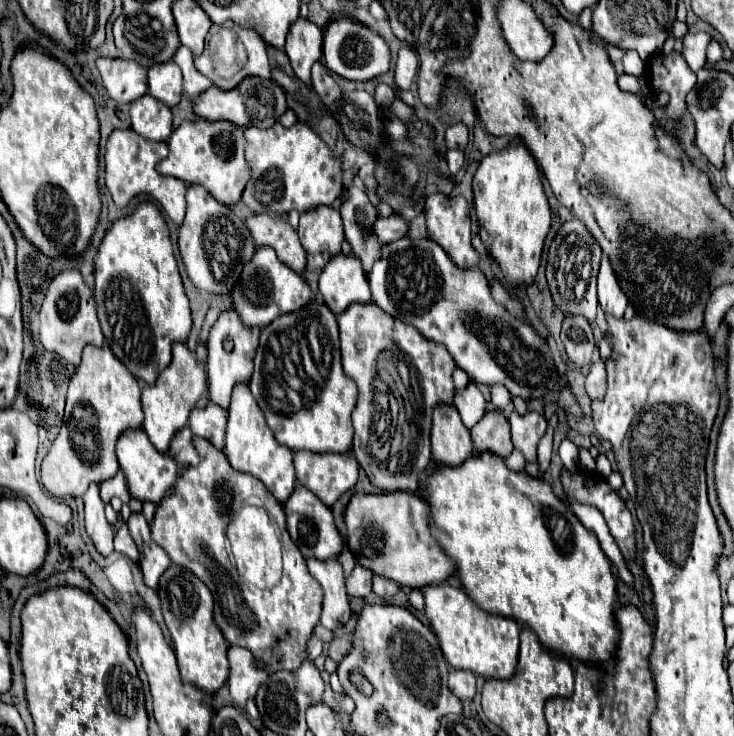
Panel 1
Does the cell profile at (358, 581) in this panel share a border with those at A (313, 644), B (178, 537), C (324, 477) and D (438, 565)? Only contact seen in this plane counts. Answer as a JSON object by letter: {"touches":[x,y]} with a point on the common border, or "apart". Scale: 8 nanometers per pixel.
{"A":"apart","B":"apart","C":"apart","D":{"touches":[365,567]}}

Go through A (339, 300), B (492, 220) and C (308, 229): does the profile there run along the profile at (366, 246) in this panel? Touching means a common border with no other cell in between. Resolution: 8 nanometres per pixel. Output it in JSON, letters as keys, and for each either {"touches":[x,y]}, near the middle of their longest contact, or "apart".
{"A":{"touches":[360,263]},"B":"apart","C":{"touches":[341,220]}}

